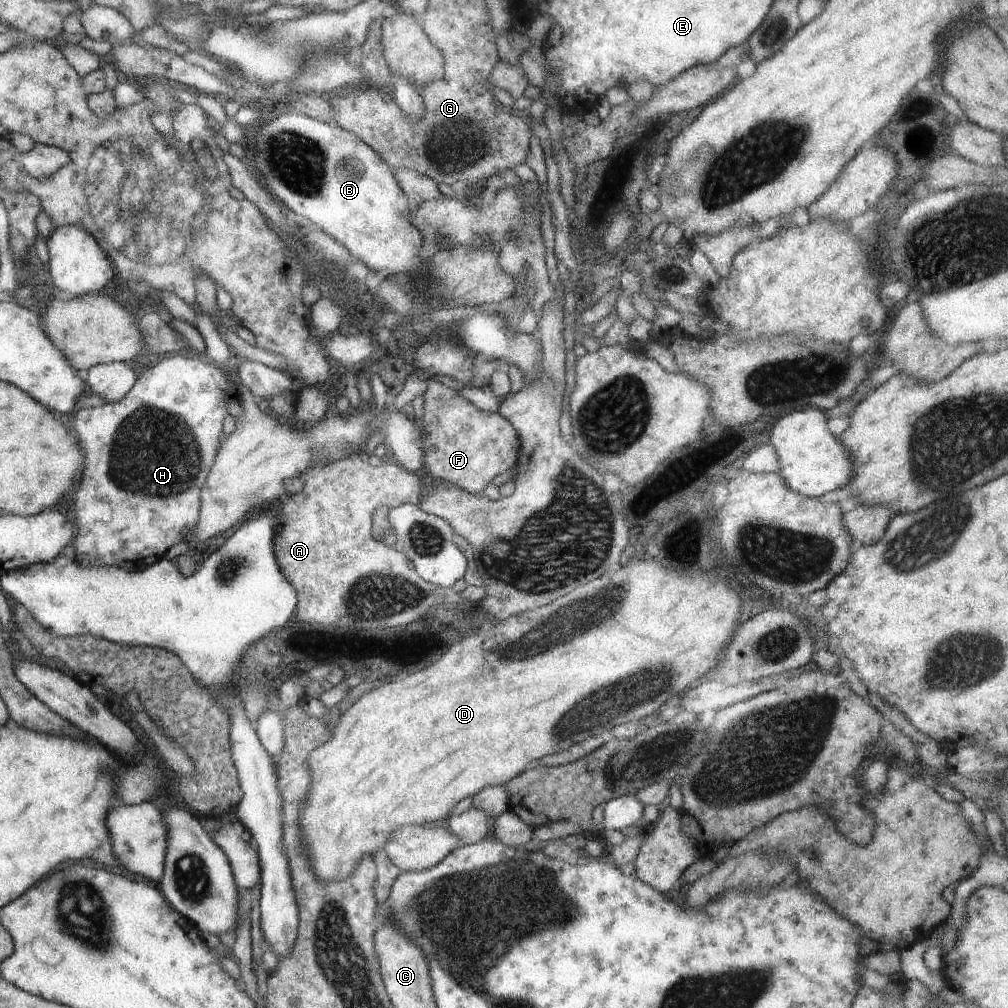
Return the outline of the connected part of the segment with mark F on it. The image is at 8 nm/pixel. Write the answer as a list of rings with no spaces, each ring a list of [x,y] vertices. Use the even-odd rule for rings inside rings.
[[[425,378],[427,390],[422,394],[424,399],[423,449],[425,452],[423,470],[440,481],[445,481],[471,495],[478,495],[492,482],[494,476],[518,465],[521,452],[521,441],[517,430],[500,413],[480,411],[474,404],[459,396],[440,382]]]

